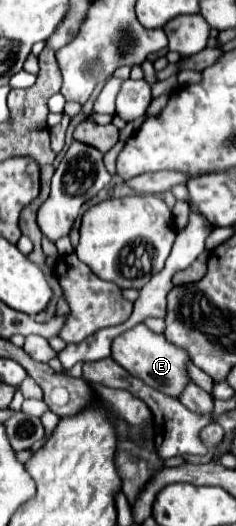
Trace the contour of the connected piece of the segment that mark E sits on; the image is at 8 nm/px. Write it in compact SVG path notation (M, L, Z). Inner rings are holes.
M137 324L131 330L119 334L113 340L113 354L111 358L123 366L131 376L141 378L147 386L161 390L167 396L179 398L181 392L185 390L185 386L191 382L189 372L187 372L187 362L189 362L189 354L183 348L177 348L175 344L167 342L167 338L163 334L155 334L153 330L149 330L145 324Z

